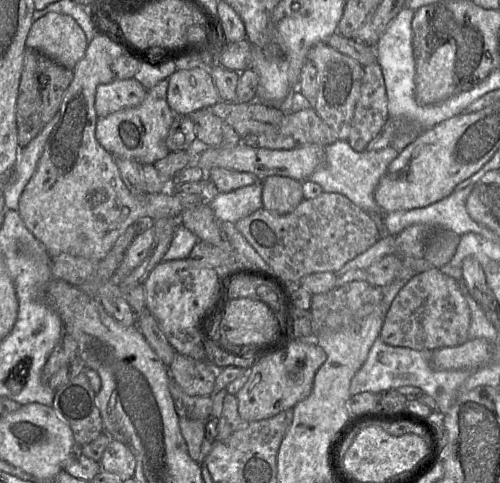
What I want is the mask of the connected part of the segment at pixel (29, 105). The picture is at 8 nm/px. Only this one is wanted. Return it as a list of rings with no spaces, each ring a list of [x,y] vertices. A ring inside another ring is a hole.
[[[26,48],[16,103],[17,141],[20,148],[36,137],[57,114],[73,77],[73,70],[58,64],[38,50]]]

